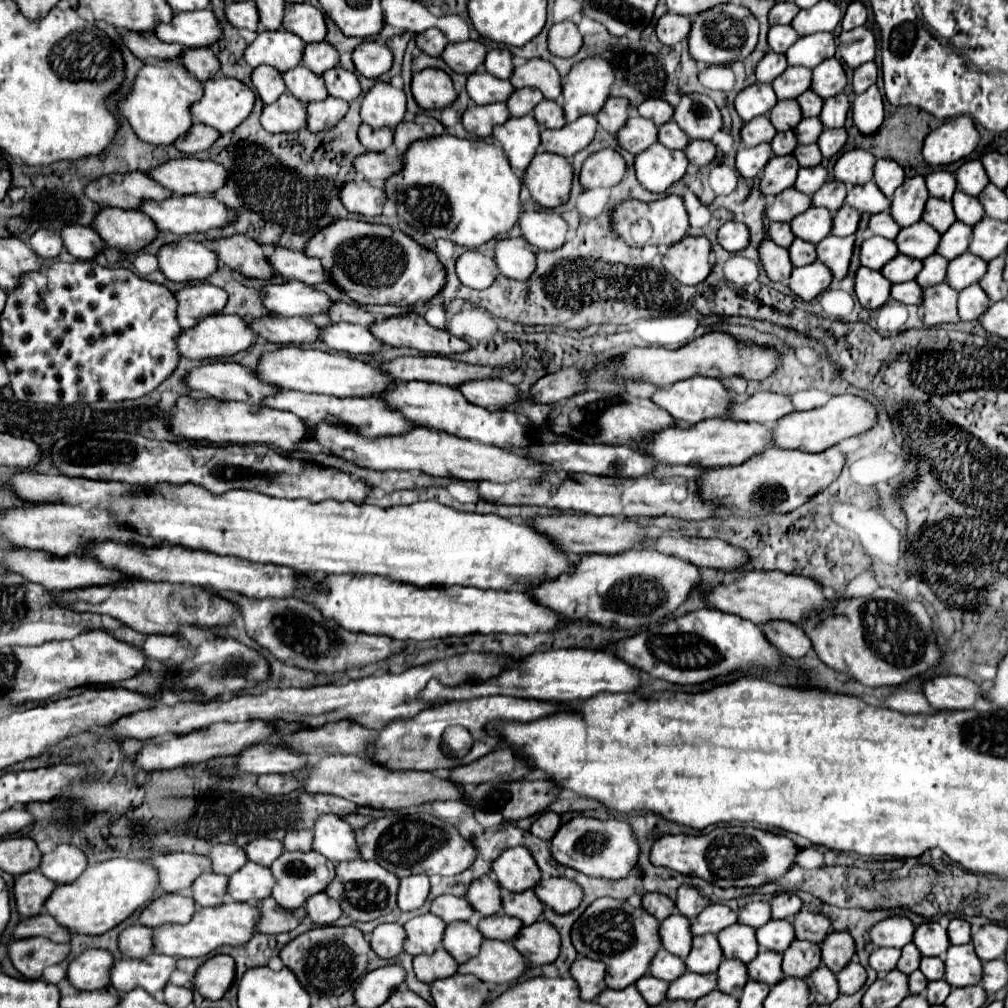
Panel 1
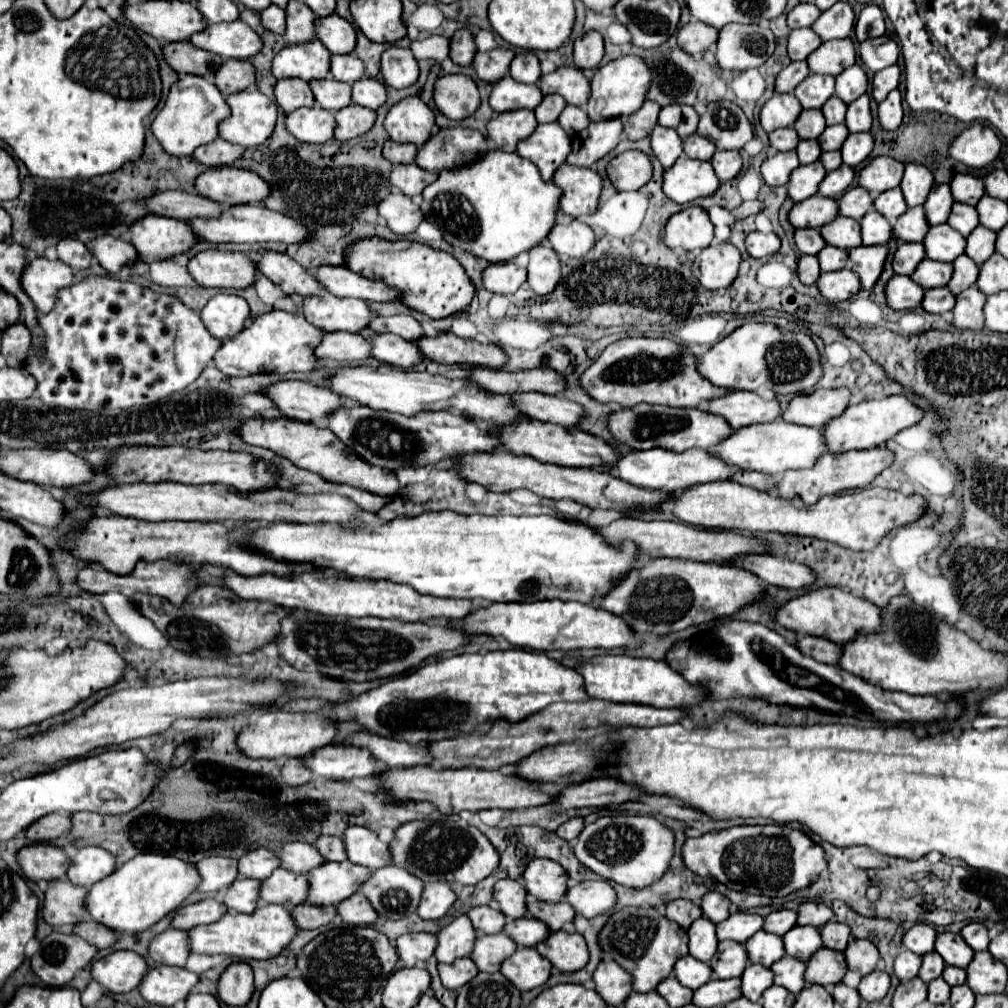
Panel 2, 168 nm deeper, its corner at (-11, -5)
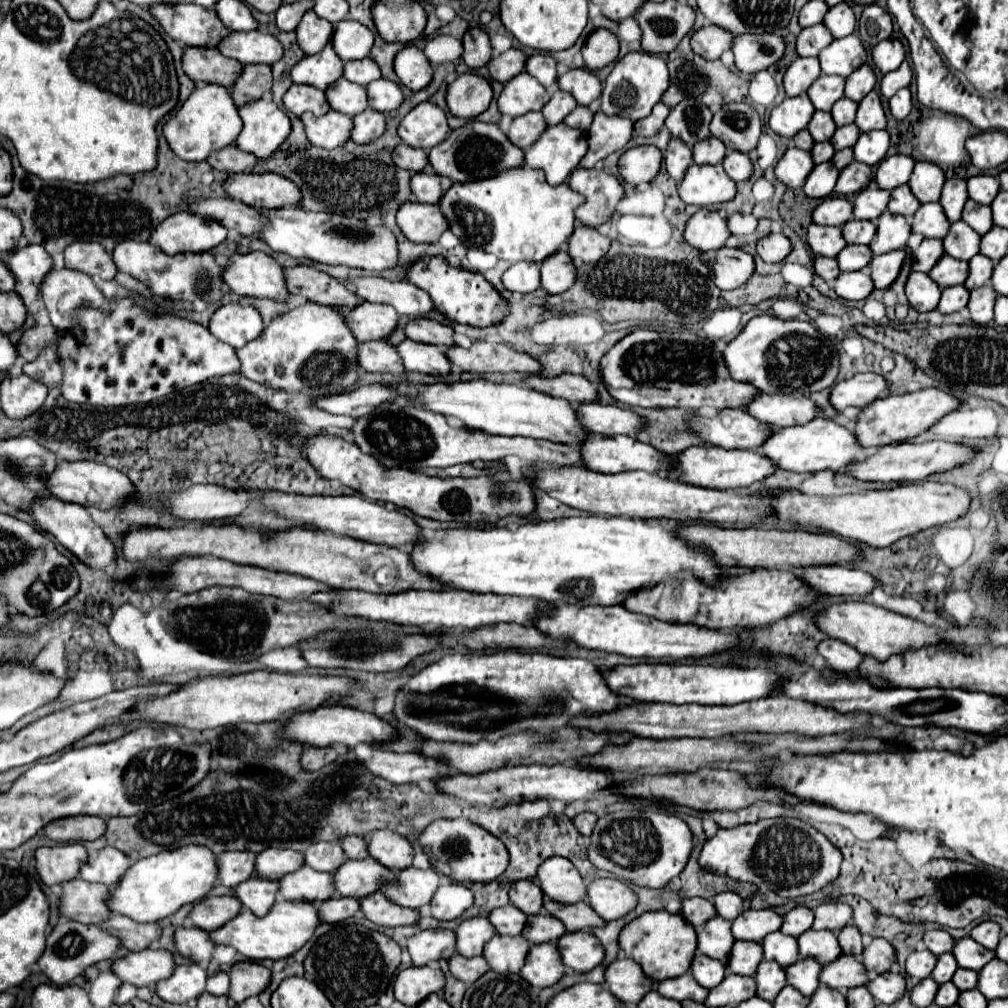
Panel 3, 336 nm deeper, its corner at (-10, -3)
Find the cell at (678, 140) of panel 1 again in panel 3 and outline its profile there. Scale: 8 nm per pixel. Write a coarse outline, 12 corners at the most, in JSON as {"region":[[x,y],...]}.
{"region":[[713,135],[695,143],[693,161],[717,165],[725,145]]}

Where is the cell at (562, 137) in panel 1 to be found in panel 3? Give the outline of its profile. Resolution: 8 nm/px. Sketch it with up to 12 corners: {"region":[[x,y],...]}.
{"region":[[595,113],[581,167],[627,145],[633,121]]}

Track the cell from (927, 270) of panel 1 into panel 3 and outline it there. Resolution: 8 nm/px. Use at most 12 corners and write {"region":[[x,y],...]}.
{"region":[[983,255],[969,259],[963,287],[989,283],[993,261]]}

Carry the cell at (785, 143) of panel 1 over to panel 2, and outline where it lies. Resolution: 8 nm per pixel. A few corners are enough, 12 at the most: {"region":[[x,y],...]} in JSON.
{"region":[[800,141],[796,147],[802,165],[820,159],[818,141]]}

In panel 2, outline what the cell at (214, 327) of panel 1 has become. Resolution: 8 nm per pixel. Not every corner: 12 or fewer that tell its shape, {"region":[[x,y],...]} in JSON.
{"region":[[270,311],[224,341],[228,377],[312,373],[324,331]]}

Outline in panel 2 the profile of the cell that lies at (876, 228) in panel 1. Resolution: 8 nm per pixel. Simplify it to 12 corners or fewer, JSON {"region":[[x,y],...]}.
{"region":[[910,207],[894,223],[896,237],[924,241],[924,207]]}

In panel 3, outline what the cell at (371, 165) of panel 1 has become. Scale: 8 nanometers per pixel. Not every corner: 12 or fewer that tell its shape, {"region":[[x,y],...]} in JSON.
{"region":[[425,169],[411,175],[419,203],[437,203],[453,181]]}

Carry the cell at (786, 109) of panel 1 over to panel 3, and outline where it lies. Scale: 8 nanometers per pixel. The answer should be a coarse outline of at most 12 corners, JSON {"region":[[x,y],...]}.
{"region":[[815,111],[807,125],[815,141],[829,141],[835,133],[833,117]]}

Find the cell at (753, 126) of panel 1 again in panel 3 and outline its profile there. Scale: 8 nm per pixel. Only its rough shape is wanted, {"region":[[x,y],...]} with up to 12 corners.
{"region":[[807,129],[799,131],[791,141],[795,147],[809,151],[813,139]]}

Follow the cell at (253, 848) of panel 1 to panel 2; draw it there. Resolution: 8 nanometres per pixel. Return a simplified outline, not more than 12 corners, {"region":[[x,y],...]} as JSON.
{"region":[[286,843],[278,853],[282,867],[308,873],[326,863],[314,845]]}

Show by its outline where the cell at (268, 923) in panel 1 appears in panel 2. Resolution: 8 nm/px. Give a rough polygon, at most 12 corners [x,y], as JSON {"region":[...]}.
{"region":[[304,903],[292,909],[300,929],[318,929],[336,907]]}

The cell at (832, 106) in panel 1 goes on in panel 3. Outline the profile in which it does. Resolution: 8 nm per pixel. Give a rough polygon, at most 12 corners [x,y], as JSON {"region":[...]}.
{"region":[[871,91],[859,101],[859,131],[885,129],[879,95]]}

